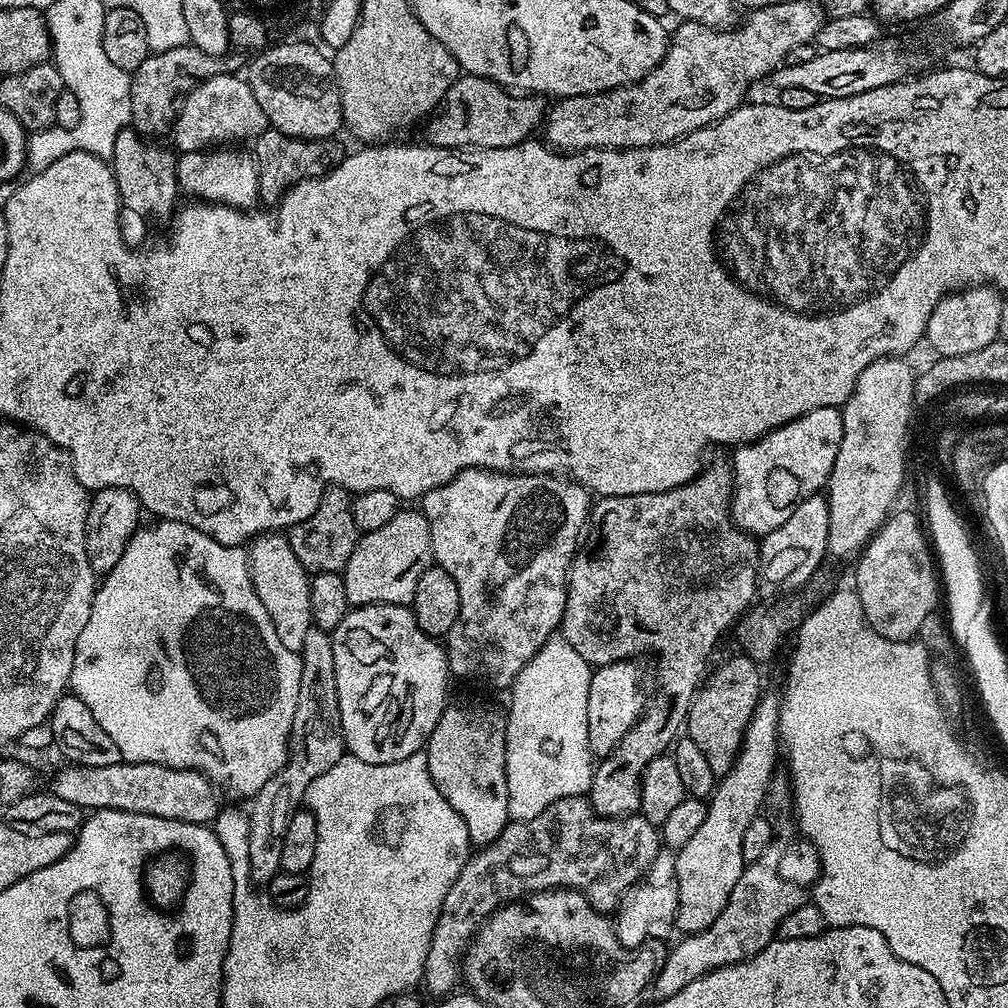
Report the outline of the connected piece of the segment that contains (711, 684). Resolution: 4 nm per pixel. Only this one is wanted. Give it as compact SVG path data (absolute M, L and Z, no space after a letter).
M737 654L730 657L712 677L707 677L688 708L687 739L695 742L698 750L706 754L706 762L710 762L710 770L718 778L732 769L732 763L740 752L740 743L744 741L746 726L754 714L756 703L760 701L760 672L756 668L759 668L757 661L749 656Z

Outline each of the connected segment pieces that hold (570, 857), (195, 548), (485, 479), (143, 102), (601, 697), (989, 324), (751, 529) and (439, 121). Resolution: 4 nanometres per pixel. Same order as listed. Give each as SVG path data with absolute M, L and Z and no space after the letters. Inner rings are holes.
M561 795L560 800L545 803L529 820L513 819L498 834L494 842L473 851L460 867L458 878L450 886L442 902L440 916L432 931L432 946L426 954L422 985L435 998L443 998L462 976L462 957L466 951L466 938L483 921L496 911L501 902L516 902L533 892L546 892L553 888L574 888L592 904L598 912L612 914L619 909L621 899L633 884L642 879L645 870L662 848L662 836L657 825L651 824L642 814L619 818L598 816L584 796Z
M160 520L156 522L153 528L141 526L137 528L135 534L130 538L130 542L122 550L122 558L118 558L118 566L114 566L99 581L96 589L96 597L92 599L92 613L86 622L86 626L82 626L82 634L76 639L76 653L74 654L74 666L72 667L72 678L70 681L71 691L78 698L82 698L82 702L86 702L86 706L90 706L90 714L94 714L98 726L102 726L102 730L106 730L106 734L110 734L110 742L114 742L114 746L118 746L121 761L129 764L161 764L167 768L192 768L203 774L206 779L212 781L213 785L225 797L233 796L233 801L245 798L251 798L254 794L258 794L258 790L262 790L262 786L266 786L266 782L270 782L270 778L274 778L274 774L278 774L278 770L282 770L282 766L288 760L288 735L292 729L292 719L294 718L294 706L298 698L298 686L302 682L302 666L300 665L299 652L291 652L279 646L271 646L272 648L252 648L252 628L235 612L234 609L228 608L228 604L224 601L224 596L219 592L220 584L240 584L248 580L248 562L245 553L239 547L229 546L227 544L219 544L214 538L210 538L206 534L202 534L198 530L194 530L194 526L183 524L177 520Z
M467 468L458 473L450 482L446 482L419 497L418 508L424 514L431 559L439 568L446 570L446 574L450 574L450 578L454 578L460 599L458 618L446 637L449 673L455 679L457 676L460 680L473 680L474 683L485 684L488 688L507 689L516 680L516 675L524 669L526 662L530 662L530 658L534 658L538 649L545 642L551 640L557 629L561 627L564 607L566 606L566 594L568 593L568 572L572 568L572 557L576 555L578 545L581 543L580 531L583 530L584 524L586 528L590 520L590 493L581 484L560 474L509 474L506 472L489 472L486 468Z
M191 42L178 46L174 50L152 52L135 68L130 84L131 127L145 138L164 138L169 135L178 111L178 101L192 91L195 78L236 74L245 67L245 57L240 54L206 54L206 50L196 48ZM236 55L236 56L232 56ZM177 99L177 100L176 100Z
M620 661L595 669L590 678L586 694L586 726L588 727L588 749L593 757L609 756L622 742L622 738L640 719L646 708L644 696L640 693L640 672L631 661Z
M991 286L953 290L941 298L934 314L930 314L927 343L936 347L935 355L961 356L974 354L984 346L990 346L999 337L998 322L1002 319L1002 296Z
M819 408L810 410L780 428L754 440L750 444L739 445L730 459L732 470L732 518L738 527L756 538L763 538L769 532L778 530L790 514L806 498L817 495L827 485L834 470L834 458L838 458L838 446L842 446L844 433L844 414L840 408Z
M461 74L446 90L444 100L439 108L427 117L423 125L424 136L429 145L434 148L451 148L453 150L467 150L470 148L512 148L522 144L533 135L532 131L541 127L546 116L546 104L539 95L521 94L516 90L509 90L496 81L485 76Z

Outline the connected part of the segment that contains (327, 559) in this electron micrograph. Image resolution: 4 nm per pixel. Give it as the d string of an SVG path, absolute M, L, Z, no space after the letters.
M328 486L319 493L316 509L310 518L293 524L286 532L290 550L294 550L294 558L309 574L317 572L343 573L348 564L350 554L354 554L358 533L354 526L352 513L352 496L347 488Z

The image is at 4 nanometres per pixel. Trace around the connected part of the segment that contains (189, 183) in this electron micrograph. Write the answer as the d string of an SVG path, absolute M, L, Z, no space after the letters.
M217 146L203 152L180 152L176 158L176 183L179 191L184 192L196 202L225 204L231 208L248 210L252 203L260 200L258 170L251 151L239 152L236 146Z

